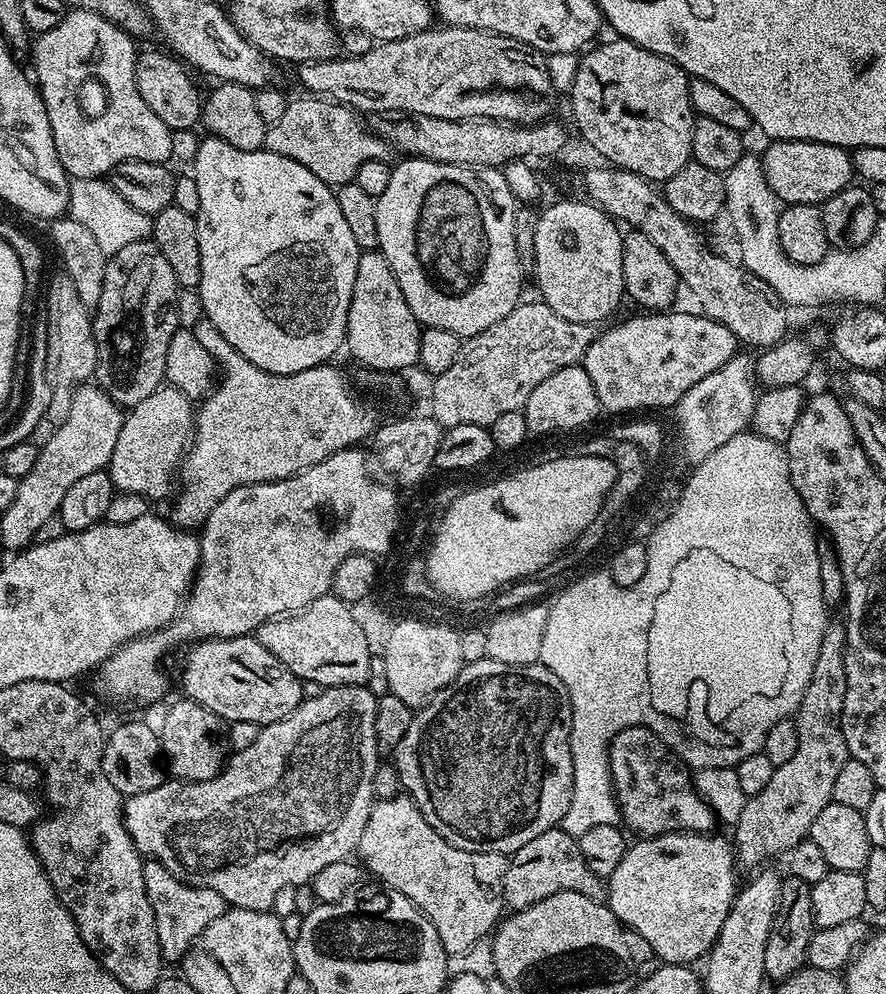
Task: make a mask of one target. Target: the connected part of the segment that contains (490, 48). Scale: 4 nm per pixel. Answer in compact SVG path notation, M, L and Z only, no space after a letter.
M433 26L426 32L410 34L410 38L377 43L370 54L311 60L299 65L295 72L305 93L335 100L337 104L347 104L360 114L398 111L413 117L429 115L430 118L450 120L483 118L510 125L534 125L549 119L548 111L552 108L554 95L545 53L535 52L526 42L518 42L518 38L506 38L477 28Z

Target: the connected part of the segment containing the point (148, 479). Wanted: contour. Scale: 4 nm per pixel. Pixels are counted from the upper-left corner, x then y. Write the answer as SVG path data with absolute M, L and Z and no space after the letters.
M161 386L145 401L129 409L124 417L117 443L107 464L106 471L117 491L130 492L152 500L162 500L173 493L172 482L176 480L178 469L183 461L183 455L191 441L195 429L195 411L191 400L181 394L177 388Z

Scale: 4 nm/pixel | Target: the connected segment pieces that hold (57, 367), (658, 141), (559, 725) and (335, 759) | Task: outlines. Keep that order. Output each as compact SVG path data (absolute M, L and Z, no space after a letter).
M60 270L57 271L57 276L50 280L46 284L48 345L45 378L50 386L50 404L46 420L50 425L57 426L67 421L70 402L74 399L76 388L91 381L96 375L96 343L92 329L93 313L86 306L82 306L82 298L78 298L78 290L72 279Z
M612 38L609 44L599 44L583 53L585 56L579 61L579 71L570 89L572 120L581 138L604 159L601 161L611 167L633 172L649 182L674 178L674 174L692 159L694 113L688 93L688 73L665 56L623 38Z
M487 658L465 664L464 669L427 704L423 705L413 715L410 722L410 730L406 730L406 738L398 742L394 750L396 756L396 772L400 775L400 784L405 793L411 796L418 806L422 818L450 842L450 846L458 846L458 850L470 850L471 852L503 852L511 854L516 852L530 838L538 838L546 830L557 827L560 820L566 814L572 797L572 755L570 754L570 726L572 725L572 707L566 686L558 674L554 674L546 665L539 662L535 664L523 664L522 666L510 666L506 662L489 660Z
M348 684L344 688L325 688L317 691L317 696L309 695L286 718L273 724L263 725L258 738L254 738L254 743L246 746L246 750L235 753L214 778L209 780L168 778L163 784L154 786L154 790L146 790L146 794L127 797L124 802L124 825L134 846L140 851L141 856L166 866L166 870L170 870L174 878L190 886L198 886L222 894L222 898L231 907L259 912L269 911L273 907L272 903L279 898L280 892L294 887L295 884L304 884L307 880L314 879L319 872L326 871L331 864L346 859L351 852L353 855L359 847L362 830L366 826L374 803L372 783L376 780L376 767L379 766L380 755L382 755L374 730L378 696L370 689L371 687L368 686Z

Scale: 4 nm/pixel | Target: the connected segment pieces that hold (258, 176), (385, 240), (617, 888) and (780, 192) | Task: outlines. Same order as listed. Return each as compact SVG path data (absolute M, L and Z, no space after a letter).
M212 138L209 144L200 140L196 148L196 169L194 175L198 182L198 211L194 213L198 226L198 254L202 254L202 278L199 294L202 298L204 314L208 321L218 326L218 334L242 354L254 366L266 370L270 374L298 374L298 370L310 370L319 364L327 364L333 359L336 351L346 344L346 322L350 310L350 294L354 290L354 274L358 274L358 258L361 249L354 242L354 234L348 229L346 217L338 207L336 193L329 185L324 184L306 166L294 162L290 158L282 158L267 150L247 152L236 149L231 152L225 140Z
M404 158L401 159L401 164L398 163L393 167L390 174L390 182L386 185L386 190L380 196L376 197L376 213L378 214L378 251L386 258L386 262L390 262L390 270L394 270L394 278L398 278L398 286L402 286L402 298L406 298L406 306L410 306L410 314L414 314L414 318L421 326L426 328L437 328L438 330L450 330L450 334L458 334L461 338L477 336L482 334L490 326L494 326L494 322L502 322L502 318L506 318L506 314L510 314L510 310L514 310L517 304L521 303L522 296L520 291L524 288L524 272L525 265L520 262L518 254L518 246L514 246L514 218L518 202L512 196L510 186L506 186L506 178L500 168L486 167L468 167L466 165L447 164L446 162L428 161L419 158Z
M667 832L661 836L650 836L647 838L637 839L627 850L622 858L622 862L618 862L618 867L614 869L614 874L610 874L606 878L606 887L608 890L607 905L608 909L616 915L616 919L624 925L625 929L637 932L646 943L652 947L652 952L665 964L686 964L695 965L695 960L703 961L708 953L712 951L714 942L718 938L718 934L722 930L722 922L726 922L726 914L730 914L730 906L736 901L738 891L738 883L736 884L736 872L738 873L738 865L736 862L736 854L734 844L731 839L723 840L717 834L709 834L707 832Z
M774 140L762 152L764 162L763 183L777 196L789 204L823 205L825 200L838 194L853 183L852 157L849 149L813 140Z

